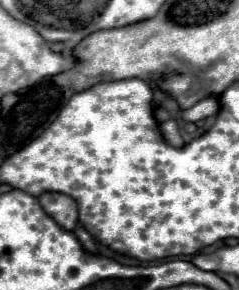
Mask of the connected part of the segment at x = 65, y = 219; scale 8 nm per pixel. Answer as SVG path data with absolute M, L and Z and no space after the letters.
M43 192L39 196L41 208L65 230L73 230L77 224L77 202L61 192Z

